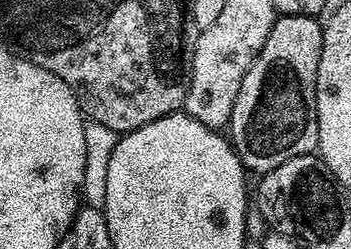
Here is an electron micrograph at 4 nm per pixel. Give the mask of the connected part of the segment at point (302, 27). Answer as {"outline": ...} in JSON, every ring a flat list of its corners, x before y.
{"outline":[[278,16,272,26,272,34,268,34,268,42,260,50,260,54,252,62,250,71,244,74,244,82,240,86,240,94,236,94,236,106,232,106,232,114,228,125,228,139,242,164,251,172,261,174,271,172,280,162,288,162,288,158,311,155,318,146,318,107,316,106,316,74,320,66,320,50,322,49,323,25,313,16]]}

